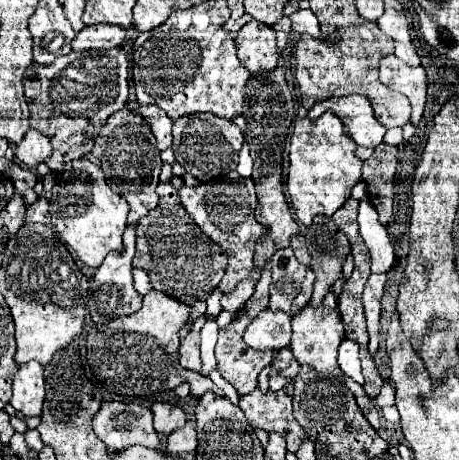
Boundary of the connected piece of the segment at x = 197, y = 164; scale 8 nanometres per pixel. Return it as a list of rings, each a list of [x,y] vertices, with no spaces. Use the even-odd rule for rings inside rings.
[[[193,113],[183,115],[173,121],[173,153],[175,161],[185,167],[199,181],[211,181],[215,177],[227,175],[237,167],[239,151],[243,147],[243,133],[229,119],[215,117],[213,113]]]

